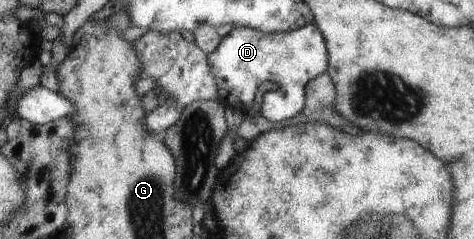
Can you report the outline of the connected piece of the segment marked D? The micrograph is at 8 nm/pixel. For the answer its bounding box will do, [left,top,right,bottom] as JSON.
[208,22,329,112]

